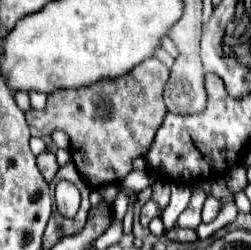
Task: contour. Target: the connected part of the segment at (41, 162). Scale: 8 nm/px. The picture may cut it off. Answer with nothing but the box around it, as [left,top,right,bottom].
[37,150,59,182]

